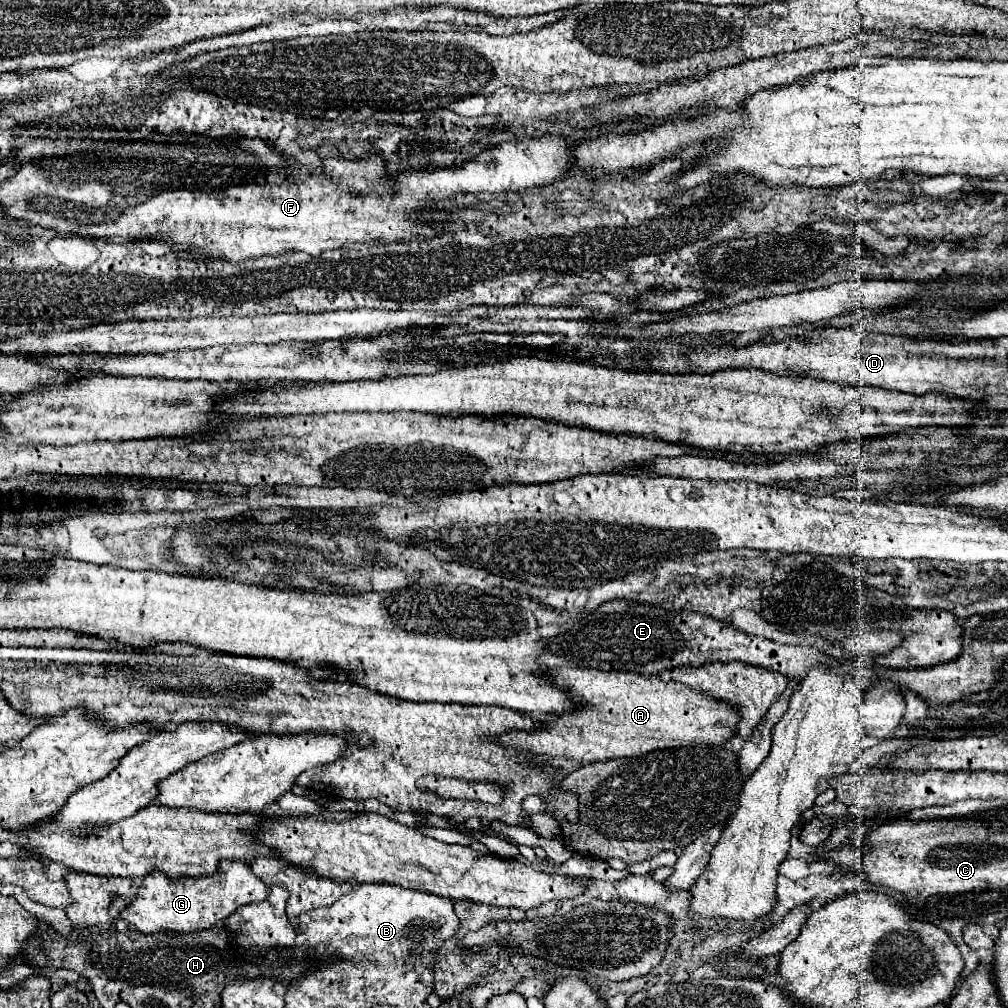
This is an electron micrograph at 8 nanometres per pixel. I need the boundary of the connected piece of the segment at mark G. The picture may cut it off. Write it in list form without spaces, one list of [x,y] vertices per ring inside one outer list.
[[[223,860],[219,872],[203,878],[169,880],[163,874],[149,874],[143,880],[143,888],[135,894],[133,902],[121,910],[121,918],[143,934],[161,930],[175,930],[181,934],[199,932],[229,918],[239,906],[251,902],[263,902],[269,888],[251,872],[251,868],[239,860]]]

